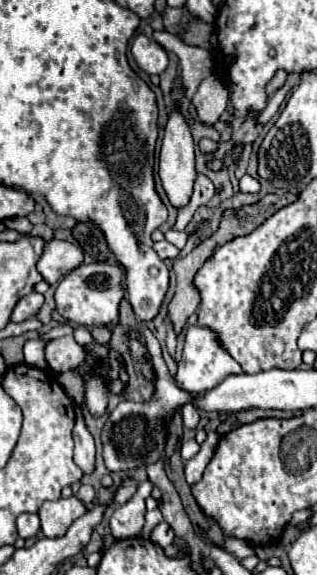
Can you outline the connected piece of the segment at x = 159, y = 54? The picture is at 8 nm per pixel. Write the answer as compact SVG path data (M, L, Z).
M142 33L136 35L132 43L132 57L146 75L160 75L168 65L166 51L154 39L148 39Z

